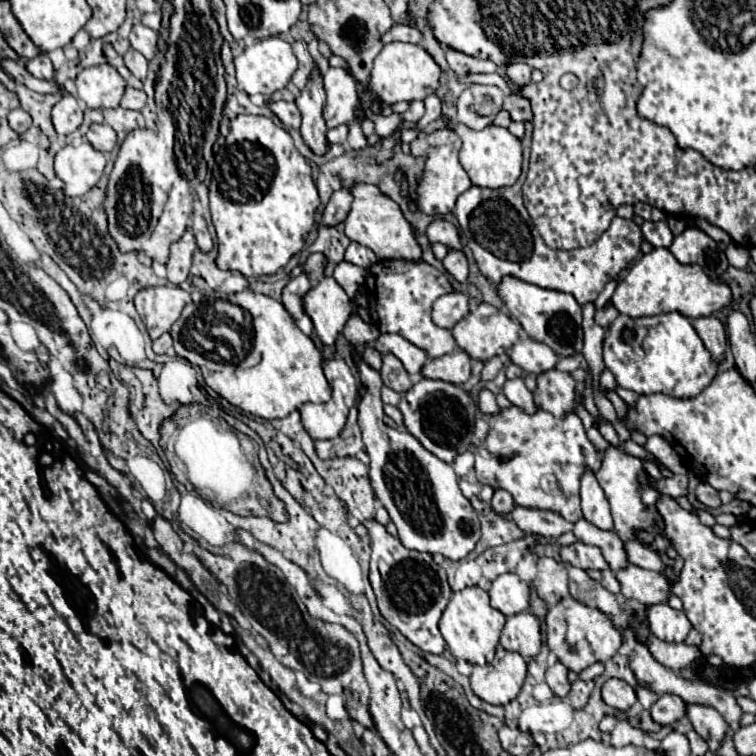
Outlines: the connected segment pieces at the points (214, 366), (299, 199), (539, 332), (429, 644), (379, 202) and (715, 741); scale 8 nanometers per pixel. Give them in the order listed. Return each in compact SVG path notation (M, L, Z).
M244 290L240 294L234 294L228 298L232 304L240 306L244 310L246 316L246 324L250 328L240 328L234 332L234 336L226 338L216 338L210 332L208 326L208 316L206 316L206 308L212 308L212 302L200 298L198 304L194 308L200 308L200 322L206 322L206 328L188 328L188 308L184 310L182 318L174 322L170 334L174 338L174 350L188 358L192 364L198 364L202 370L202 376L206 380L206 384L218 392L220 396L224 396L230 404L238 406L244 412L250 412L254 416L266 418L266 420L274 420L274 418L284 418L288 416L292 410L296 410L298 406L302 406L304 402L328 402L332 396L332 388L326 382L326 376L322 372L322 352L320 348L314 344L314 340L306 334L302 334L298 330L298 326L294 324L292 316L288 314L288 310L274 298L264 296L264 294L256 294L252 290Z
M240 114L230 122L230 132L226 136L226 142L218 154L214 154L214 166L212 166L212 182L210 182L210 212L212 212L212 222L216 228L216 238L218 238L218 256L216 256L216 266L220 270L238 270L244 276L262 276L262 274L276 274L280 268L284 268L294 254L298 254L306 242L306 236L314 228L314 214L318 208L318 190L312 180L312 170L310 164L304 160L304 156L294 148L290 134L276 126L270 118L264 116L250 116L250 114Z
M504 276L496 284L496 292L508 308L510 316L516 318L534 340L542 340L544 344L554 348L558 356L570 356L582 350L582 308L574 300L574 296L546 290L514 276Z
M368 520L364 524L370 532L372 554L376 556L384 582L384 590L376 590L380 614L420 650L442 654L446 642L438 630L438 620L452 596L452 590L446 582L446 572L438 564L434 564L430 554L404 548L402 542L388 534L388 530L376 520Z
M356 184L352 186L352 192L354 192L354 204L346 218L346 236L354 242L368 246L378 260L422 262L422 248L416 242L414 230L410 222L404 218L400 206L372 184Z
M690 704L686 716L692 722L694 730L708 742L710 752L718 752L728 730L722 716L714 708L702 708L700 704Z

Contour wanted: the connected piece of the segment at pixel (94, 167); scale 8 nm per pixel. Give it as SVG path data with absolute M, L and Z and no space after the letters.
M82 142L78 146L64 146L56 154L54 170L56 176L64 180L66 196L82 196L86 194L104 174L106 158L98 152L90 142Z

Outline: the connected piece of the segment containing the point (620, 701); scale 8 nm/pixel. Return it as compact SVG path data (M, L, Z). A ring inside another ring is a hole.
M608 678L602 686L602 700L616 710L630 710L630 706L636 702L636 692L628 682Z

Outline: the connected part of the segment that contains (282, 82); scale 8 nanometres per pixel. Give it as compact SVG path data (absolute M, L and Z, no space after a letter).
M270 36L264 40L252 40L248 42L248 46L244 48L244 52L240 56L234 58L234 66L236 66L236 80L238 80L238 88L252 94L262 94L262 96L270 96L276 90L286 88L286 84L290 82L292 74L298 68L298 60L292 52L292 46L278 38L278 36Z

